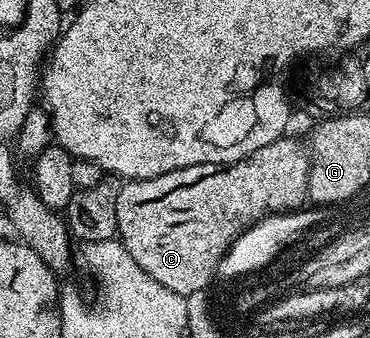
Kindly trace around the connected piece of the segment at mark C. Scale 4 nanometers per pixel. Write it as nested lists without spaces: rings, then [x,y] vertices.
[[[282,138],[263,146],[252,152],[244,160],[236,160],[234,164],[204,164],[203,166],[187,166],[183,170],[171,170],[167,174],[159,174],[155,178],[146,180],[125,180],[119,190],[119,202],[115,202],[115,218],[117,219],[117,236],[128,253],[139,262],[139,266],[151,274],[156,281],[163,283],[176,294],[191,296],[193,290],[198,290],[211,282],[210,275],[219,266],[225,252],[231,247],[237,238],[253,224],[258,223],[270,214],[291,212],[301,208],[304,195],[309,191],[309,154],[304,143],[297,140]]]

